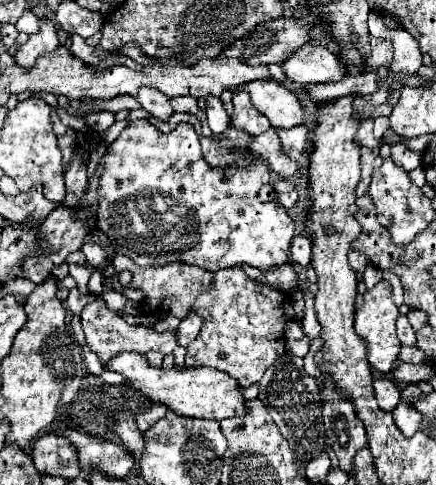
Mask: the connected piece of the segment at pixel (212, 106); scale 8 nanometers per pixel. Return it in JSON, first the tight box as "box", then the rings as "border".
{"box":[205,97,229,135],"border":[[[207,97],[205,103],[207,103],[205,113],[207,113],[207,121],[209,121],[209,127],[211,127],[213,135],[223,133],[229,127],[229,115],[227,115],[225,107],[221,105],[219,97]]]}

